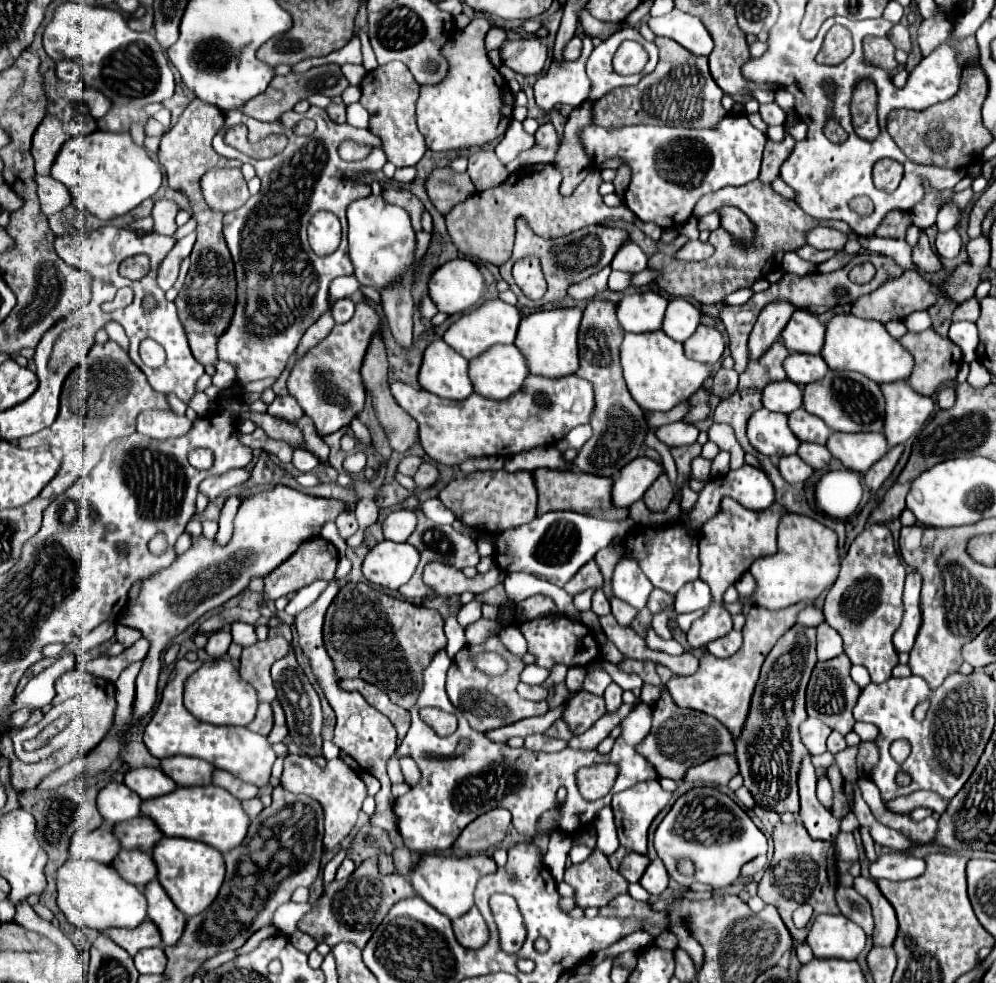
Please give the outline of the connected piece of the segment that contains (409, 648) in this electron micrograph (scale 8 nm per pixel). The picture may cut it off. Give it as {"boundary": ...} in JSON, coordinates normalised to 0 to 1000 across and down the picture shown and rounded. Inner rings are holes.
{"boundary":[[[346,594],[326,625],[324,653],[338,690],[362,690],[411,722],[423,704],[423,686],[439,661],[447,659],[445,629],[439,621],[399,610],[372,594]],[[362,600],[368,610],[362,610]]]}

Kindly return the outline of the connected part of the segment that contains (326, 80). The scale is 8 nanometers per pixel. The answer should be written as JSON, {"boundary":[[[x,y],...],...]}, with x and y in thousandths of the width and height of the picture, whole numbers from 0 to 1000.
{"boundary":[[[326,65],[326,67],[318,67],[318,69],[312,69],[304,75],[288,75],[288,77],[276,77],[274,83],[270,83],[270,92],[266,92],[266,96],[260,96],[258,100],[254,100],[252,104],[248,104],[242,114],[250,116],[252,120],[258,120],[258,122],[264,122],[264,124],[274,124],[278,122],[284,114],[288,112],[294,112],[294,108],[300,104],[300,102],[306,102],[308,98],[312,96],[324,96],[324,98],[340,98],[346,90],[350,87],[348,79],[344,77],[342,73],[342,67],[338,65]]]}

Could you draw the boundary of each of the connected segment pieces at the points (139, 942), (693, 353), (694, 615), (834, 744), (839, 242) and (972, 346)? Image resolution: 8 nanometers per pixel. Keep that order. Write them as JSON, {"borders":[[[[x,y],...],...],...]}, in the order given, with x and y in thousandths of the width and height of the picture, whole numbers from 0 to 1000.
{"borders":[[[[152,936],[142,938],[142,942],[130,946],[130,944],[109,944],[103,946],[105,952],[109,952],[115,960],[126,964],[132,973],[136,973],[142,964],[152,964],[162,960],[162,950],[158,942]]],[[[704,330],[700,332],[698,340],[686,348],[686,354],[688,354],[690,364],[718,370],[728,356],[728,344],[720,334]]],[[[700,621],[700,623],[694,623],[691,625],[682,625],[680,627],[680,633],[682,633],[682,637],[684,637],[684,641],[686,643],[690,643],[692,641],[692,637],[696,635],[696,631],[700,631],[700,629],[704,629],[708,623],[706,621]]],[[[834,745],[832,753],[830,753],[830,763],[832,763],[834,767],[840,767],[840,765],[844,765],[844,763],[848,763],[848,761],[850,761],[850,757],[848,757],[846,747],[842,747],[842,745]]],[[[820,230],[816,234],[812,234],[810,238],[810,248],[814,248],[816,252],[820,254],[846,254],[846,250],[850,248],[852,240],[838,234],[838,232],[832,232],[832,230]]],[[[957,328],[953,336],[953,344],[967,356],[969,368],[979,366],[981,356],[981,332],[977,328]]]]}

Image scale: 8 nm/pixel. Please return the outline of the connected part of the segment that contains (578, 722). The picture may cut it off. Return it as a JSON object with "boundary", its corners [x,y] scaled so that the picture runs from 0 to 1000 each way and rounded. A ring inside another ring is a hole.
{"boundary":[[[581,702],[577,704],[575,710],[569,712],[563,730],[567,732],[571,743],[579,749],[591,743],[595,734],[599,734],[605,726],[607,726],[607,712],[603,708]]]}

